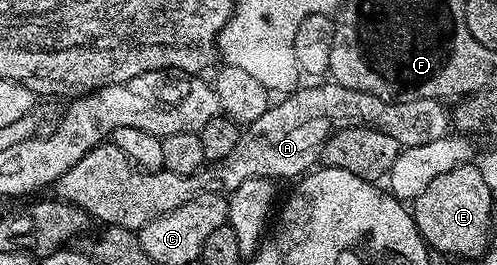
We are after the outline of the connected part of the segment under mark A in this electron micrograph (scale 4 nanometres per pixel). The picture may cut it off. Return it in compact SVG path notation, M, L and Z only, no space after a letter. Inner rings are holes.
M309 83L306 89L298 88L296 91L282 96L285 98L278 105L277 102L270 104L269 110L263 115L259 115L259 119L252 121L242 132L239 143L235 143L235 151L231 151L231 155L227 155L221 161L206 164L187 175L172 173L170 169L164 167L156 171L146 171L131 167L129 158L125 157L123 151L119 151L112 143L102 143L96 145L86 157L79 159L79 163L75 163L75 167L71 167L61 176L55 186L56 196L62 201L68 201L71 205L79 206L82 211L89 214L94 222L101 221L102 226L114 225L136 231L142 229L151 219L175 211L179 207L183 207L183 203L196 197L212 193L231 194L237 190L239 183L247 183L247 179L256 177L300 178L318 164L326 139L339 129L363 127L383 131L383 135L391 135L391 139L398 141L402 147L431 143L431 139L439 139L450 132L450 110L444 109L446 106L433 97L431 99L411 99L410 101L384 101L375 95L367 95L367 91L355 91L351 87L343 87L336 83L317 84L321 83Z

